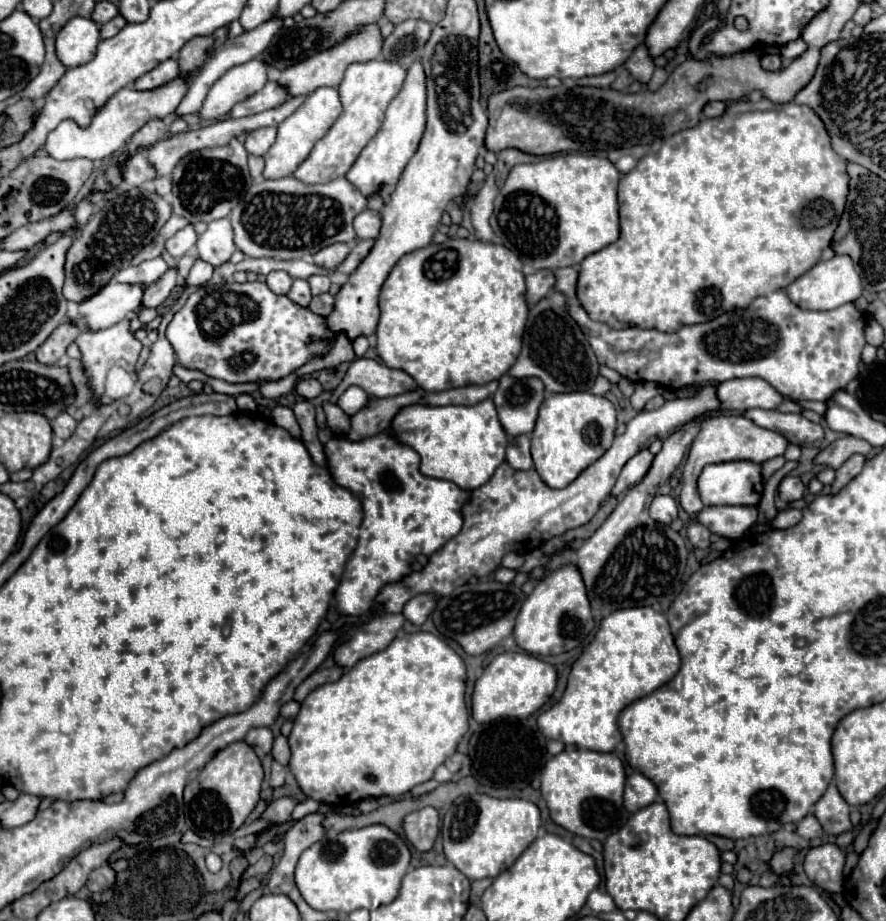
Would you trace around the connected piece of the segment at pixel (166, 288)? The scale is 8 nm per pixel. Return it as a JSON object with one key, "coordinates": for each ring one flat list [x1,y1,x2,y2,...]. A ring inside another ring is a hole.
{"coordinates":[[169,269,169,271,165,273,165,277,161,277,161,281,157,281,157,285,151,285,149,289,145,289,143,301,141,301,141,305,139,305,139,311,141,311,143,307,147,309,147,307,157,307,157,305,161,305,175,287,177,287,177,271,175,271,175,269]]}

